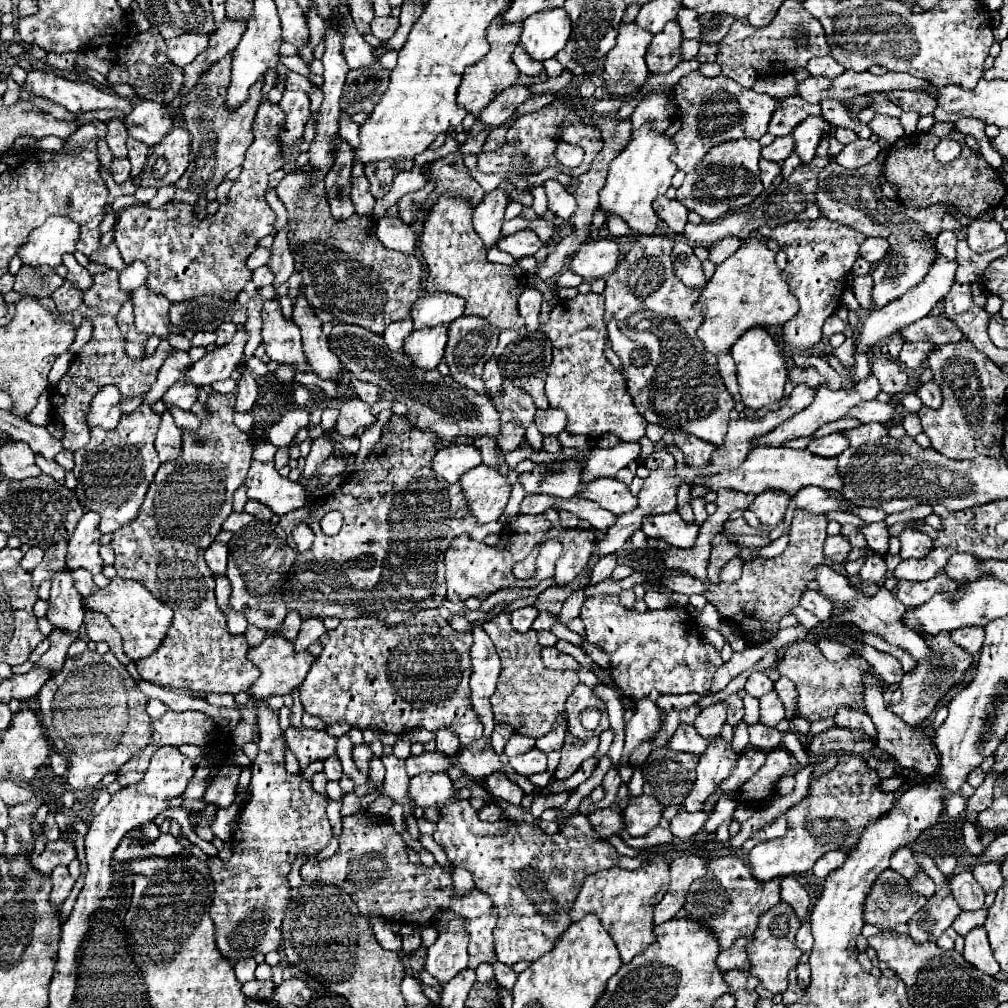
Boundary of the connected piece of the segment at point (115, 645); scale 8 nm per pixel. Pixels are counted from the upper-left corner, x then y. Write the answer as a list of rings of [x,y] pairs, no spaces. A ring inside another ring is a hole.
[[[84,607],[84,629],[86,629],[86,635],[88,639],[92,641],[106,641],[110,651],[116,655],[116,659],[128,667],[130,665],[130,659],[126,657],[124,649],[122,649],[122,641],[120,641],[120,633],[110,625],[110,621],[106,621],[106,617],[102,617],[102,613],[98,611],[88,611]]]

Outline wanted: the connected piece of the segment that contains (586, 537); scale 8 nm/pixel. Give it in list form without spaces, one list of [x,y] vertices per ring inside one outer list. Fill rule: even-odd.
[[[552,527],[548,537],[556,537],[564,545],[564,553],[556,561],[554,581],[558,587],[568,585],[586,567],[590,553],[594,551],[594,531],[592,529],[558,529]]]

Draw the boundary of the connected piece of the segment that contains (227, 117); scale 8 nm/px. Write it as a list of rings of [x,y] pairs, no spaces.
[[[230,53],[226,55],[224,61],[218,61],[218,65],[214,65],[214,69],[210,69],[210,73],[202,77],[202,81],[198,81],[194,93],[190,93],[190,101],[182,105],[186,129],[192,135],[192,161],[190,169],[186,169],[186,173],[174,185],[176,189],[196,189],[196,193],[216,189],[226,177],[226,173],[234,167],[240,167],[244,161],[244,153],[252,141],[250,129],[260,103],[262,81],[250,89],[250,97],[240,109],[236,109],[234,113],[226,113],[226,109],[222,109],[222,89],[226,89],[228,81],[230,81]]]

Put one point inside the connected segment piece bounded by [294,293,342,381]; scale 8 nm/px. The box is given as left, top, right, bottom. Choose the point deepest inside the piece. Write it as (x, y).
(322, 361)

